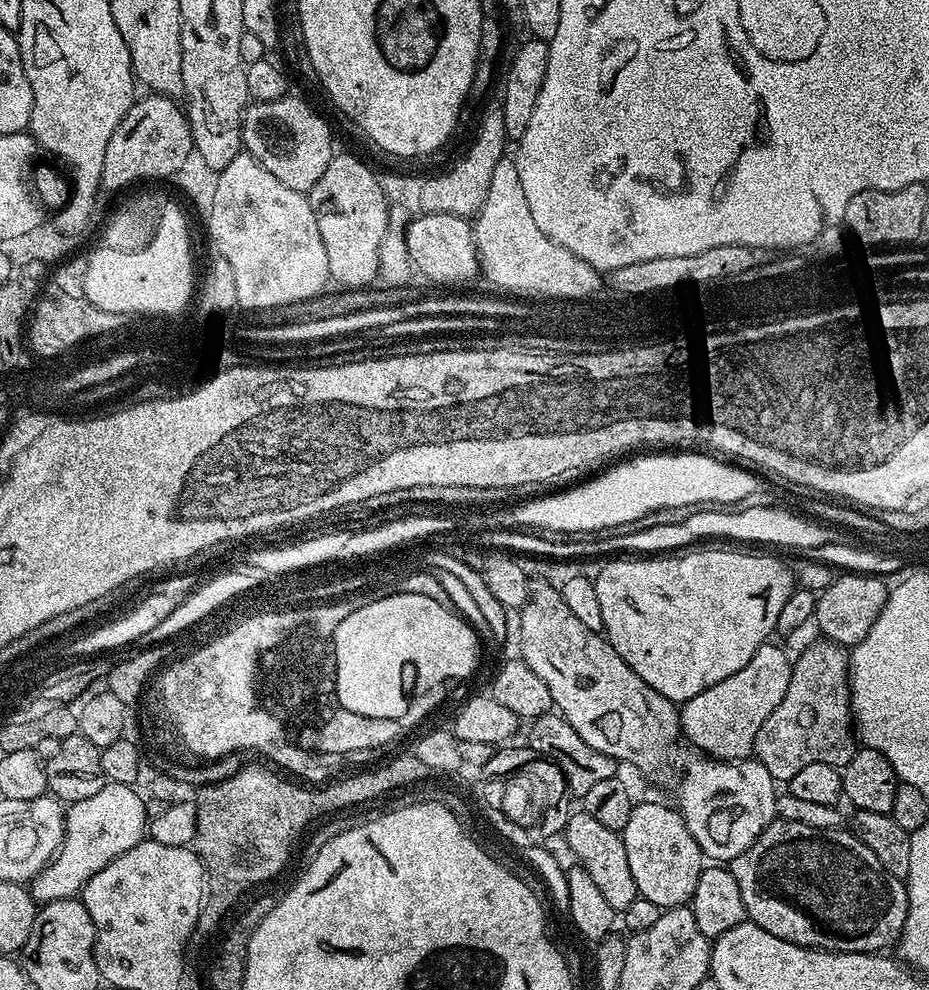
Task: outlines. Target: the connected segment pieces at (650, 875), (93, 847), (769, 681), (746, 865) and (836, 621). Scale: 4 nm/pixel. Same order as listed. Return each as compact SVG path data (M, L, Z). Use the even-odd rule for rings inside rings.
M637 803L622 835L637 893L662 910L687 905L706 867L706 857L698 842L694 842L694 834L690 834L679 811L664 804Z
M105 782L102 790L98 790L98 794L90 794L90 798L71 801L64 813L64 840L60 843L60 849L52 857L52 861L30 882L32 899L45 905L55 900L79 897L83 893L86 882L90 882L90 878L98 874L102 866L114 862L114 858L126 854L126 850L138 846L140 841L145 839L149 819L145 800L130 784Z
M766 642L758 650L754 650L754 658L738 674L730 674L730 678L722 678L714 686L702 690L702 694L694 694L694 698L683 701L680 708L680 726L682 736L694 748L699 748L704 755L711 756L713 760L731 760L739 762L749 759L753 755L754 738L758 738L758 730L762 730L762 722L774 714L778 702L786 694L786 686L790 686L792 677L793 657L787 656L778 645Z
M779 818L766 826L755 842L730 862L738 890L742 890L747 919L774 934L774 938L794 942L803 948L880 954L891 944L893 947L906 926L908 885L894 878L859 836L844 831L840 828L818 830L814 826L802 826L802 822Z
M840 574L835 577L835 580L830 587L820 592L816 598L816 614L814 617L814 624L820 627L819 635L825 640L831 640L833 644L839 644L841 646L855 646L862 642L862 638L866 638L866 634L870 634L870 626L874 626L874 622L878 618L878 614L882 614L882 606L886 606L888 601L888 593L890 591L889 585L884 585L885 582L879 575L875 574Z

